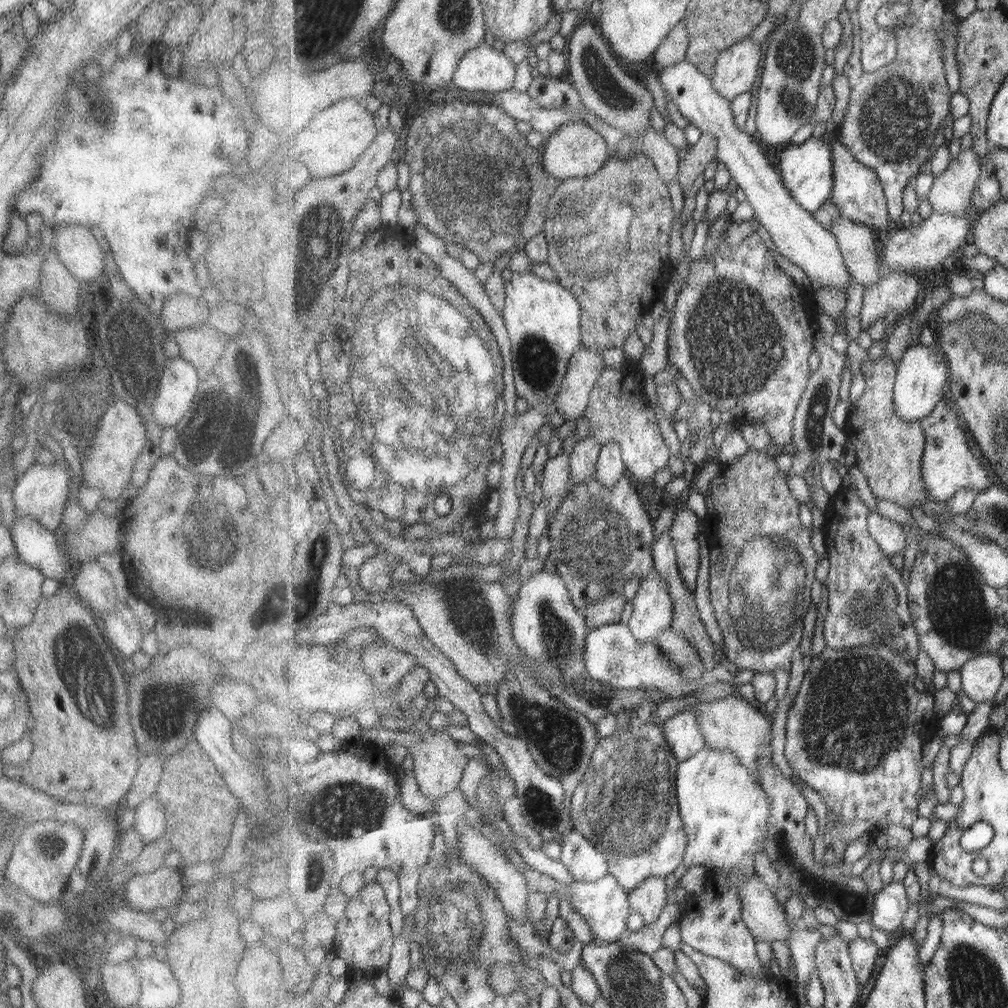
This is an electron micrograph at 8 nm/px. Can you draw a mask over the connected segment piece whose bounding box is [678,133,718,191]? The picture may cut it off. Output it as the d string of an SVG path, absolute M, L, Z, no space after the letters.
M703 133L700 141L692 146L689 156L680 162L679 180L682 189L689 190L699 176L715 161L718 140L710 133Z

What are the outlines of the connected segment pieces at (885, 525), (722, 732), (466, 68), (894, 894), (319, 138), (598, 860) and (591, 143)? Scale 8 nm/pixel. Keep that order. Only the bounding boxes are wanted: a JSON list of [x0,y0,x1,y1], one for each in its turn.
[[870,511,908,557],[688,693,771,781],[453,45,517,94],[871,881,909,932],[297,100,379,182],[559,830,609,882],[542,120,611,182]]

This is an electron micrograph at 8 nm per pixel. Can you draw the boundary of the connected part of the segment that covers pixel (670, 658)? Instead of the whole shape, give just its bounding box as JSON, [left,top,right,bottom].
[585,623,705,697]

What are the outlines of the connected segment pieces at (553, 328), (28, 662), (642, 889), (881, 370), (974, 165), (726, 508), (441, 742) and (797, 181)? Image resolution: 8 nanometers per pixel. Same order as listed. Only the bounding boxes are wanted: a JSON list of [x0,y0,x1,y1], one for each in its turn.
[[503,271,583,408],[3,588,139,810],[628,876,669,926],[847,356,929,510],[928,145,984,217],[705,449,819,673],[396,727,471,802],[777,138,835,214]]

